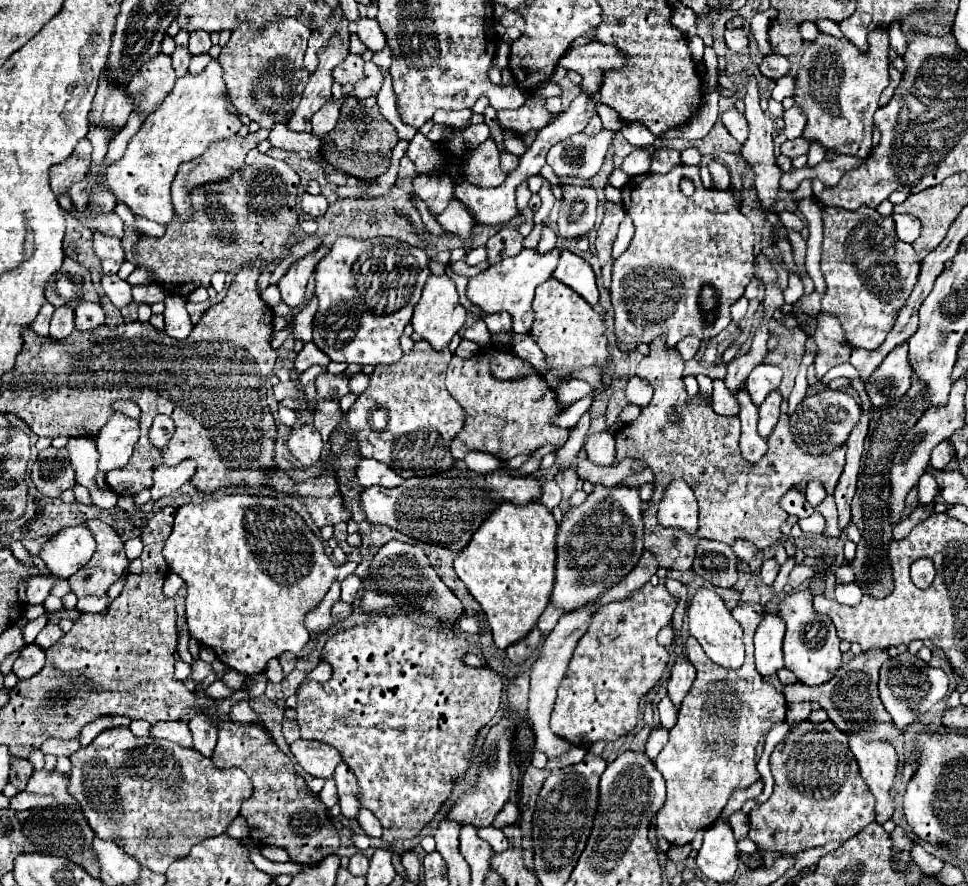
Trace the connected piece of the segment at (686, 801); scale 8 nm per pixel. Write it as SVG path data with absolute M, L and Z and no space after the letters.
M744 604L744 606L736 606L732 610L732 616L744 628L744 636L746 636L746 660L744 660L744 664L738 670L728 670L728 668L716 666L704 654L704 650L700 650L700 644L696 642L696 638L690 636L686 640L686 658L696 668L696 680L694 680L690 692L686 694L686 698L682 700L682 706L678 710L678 722L670 730L668 744L654 758L654 766L662 772L662 776L666 780L666 788L668 788L666 802L660 808L658 818L656 818L656 834L658 834L658 838L660 836L666 838L672 846L690 844L698 830L712 826L720 818L720 812L724 810L724 806L734 790L746 790L748 786L752 786L760 778L760 774L756 770L756 762L754 762L756 746L786 716L784 694L778 692L774 686L770 686L768 682L764 682L762 676L756 672L752 638L754 638L758 624L760 624L760 614L754 612L752 606Z

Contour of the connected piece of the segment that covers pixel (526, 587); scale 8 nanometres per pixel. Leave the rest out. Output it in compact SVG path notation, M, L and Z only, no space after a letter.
M502 502L454 560L454 570L468 592L480 602L498 648L524 638L548 606L554 586L556 530L558 524L544 504L512 506L512 502Z

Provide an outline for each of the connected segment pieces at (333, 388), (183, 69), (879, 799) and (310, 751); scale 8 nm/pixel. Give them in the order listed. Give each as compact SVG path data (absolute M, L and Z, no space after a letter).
M320 374L314 404L320 404L322 400L340 400L348 392L350 392L348 378L334 376L334 374Z
M176 44L176 50L174 50L174 54L172 54L172 64L174 64L174 70L176 70L178 76L184 76L184 74L188 72L188 62L190 62L188 48Z
M846 732L850 750L860 764L860 774L876 798L876 822L886 822L894 812L894 802L890 798L890 788L896 778L898 756L890 742L864 740L858 734Z
M298 738L294 740L290 746L290 752L294 754L296 762L304 768L304 772L308 772L310 776L318 776L318 778L332 778L334 768L338 766L338 762L342 760L340 754L328 746L328 744L320 744L316 740L304 740Z

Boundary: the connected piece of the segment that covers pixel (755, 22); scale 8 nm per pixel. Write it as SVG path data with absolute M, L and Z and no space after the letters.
M766 10L766 12L760 12L752 18L750 22L750 28L752 28L752 34L760 46L760 52L762 54L772 54L772 48L770 48L770 42L768 42L768 26L770 22L776 18L776 10Z

